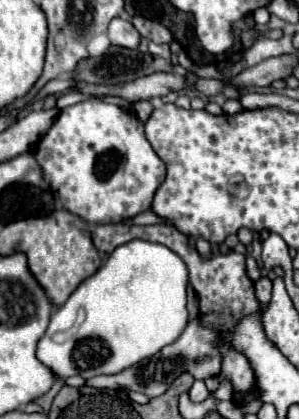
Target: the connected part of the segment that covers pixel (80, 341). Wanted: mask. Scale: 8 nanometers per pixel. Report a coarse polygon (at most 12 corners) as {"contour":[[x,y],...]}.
{"contour":[[129,241],[55,309],[37,359],[109,375],[187,327],[187,265]]}

